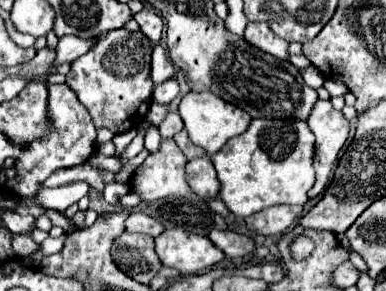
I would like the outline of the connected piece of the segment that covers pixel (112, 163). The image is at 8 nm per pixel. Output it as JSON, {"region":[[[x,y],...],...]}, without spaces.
{"region":[[[98,151],[91,156],[89,162],[101,171],[106,170],[113,173],[117,173],[122,167],[122,164],[116,158],[107,157]]]}

